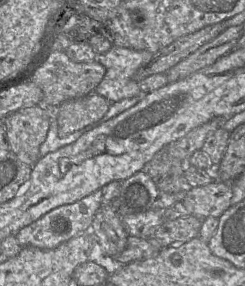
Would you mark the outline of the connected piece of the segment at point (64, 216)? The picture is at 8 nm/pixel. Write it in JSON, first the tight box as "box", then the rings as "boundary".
{"box":[16,190,102,250],"boundary":[[[97,190],[72,204],[61,205],[23,227],[16,235],[21,247],[50,250],[85,232],[102,205],[102,190]]]}

